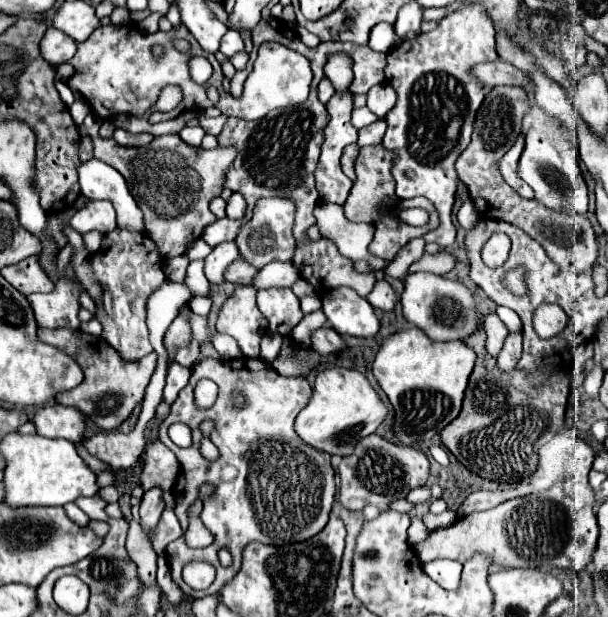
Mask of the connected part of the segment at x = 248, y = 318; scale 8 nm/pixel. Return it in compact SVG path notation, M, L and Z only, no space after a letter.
M246 285L234 289L218 313L216 329L220 333L230 333L238 341L244 357L258 357L260 339L266 331L266 319L256 307L254 287Z

